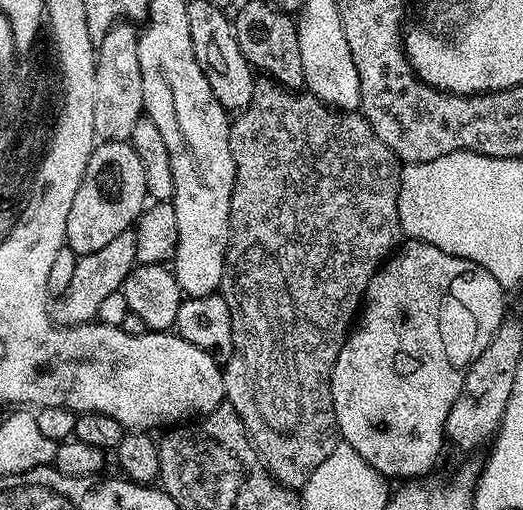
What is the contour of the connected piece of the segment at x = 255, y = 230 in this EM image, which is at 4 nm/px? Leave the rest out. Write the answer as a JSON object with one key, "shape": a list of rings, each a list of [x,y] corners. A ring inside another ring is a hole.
{"shape":[[[271,79],[255,82],[250,103],[231,118],[228,134],[236,168],[236,182],[230,199],[228,250],[219,292],[230,307],[234,351],[222,369],[224,395],[227,404],[232,405],[234,411],[238,411],[248,436],[251,437],[261,461],[267,465],[272,478],[287,489],[300,491],[310,479],[310,475],[318,471],[318,466],[328,458],[330,451],[338,443],[336,412],[332,398],[332,372],[338,359],[338,351],[342,351],[344,340],[353,328],[354,318],[361,312],[364,292],[368,289],[370,279],[380,270],[381,265],[391,258],[402,241],[398,211],[402,162],[392,154],[390,147],[386,147],[386,143],[382,143],[382,139],[378,139],[378,135],[374,135],[370,123],[359,112],[334,110],[307,91],[286,89]]]}

